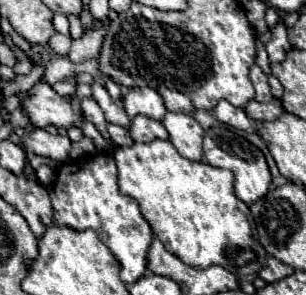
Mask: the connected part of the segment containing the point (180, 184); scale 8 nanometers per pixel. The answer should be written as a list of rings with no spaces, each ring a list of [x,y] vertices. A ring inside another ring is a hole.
[[[106,124],[108,134],[112,142],[118,146],[114,150],[114,160],[118,166],[118,186],[122,194],[132,196],[140,204],[140,212],[150,222],[150,228],[154,230],[156,238],[166,246],[166,250],[174,256],[178,256],[182,262],[206,268],[212,264],[218,264],[226,270],[230,270],[236,276],[256,274],[266,264],[266,252],[264,248],[254,242],[252,230],[250,230],[250,210],[244,202],[240,202],[234,194],[234,174],[230,170],[214,168],[206,162],[190,162],[182,158],[172,142],[168,140],[152,140],[148,144],[136,142],[130,138],[128,130],[116,124]]]

